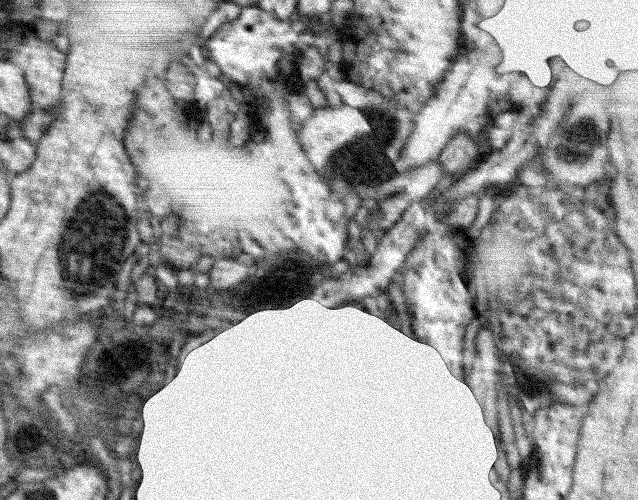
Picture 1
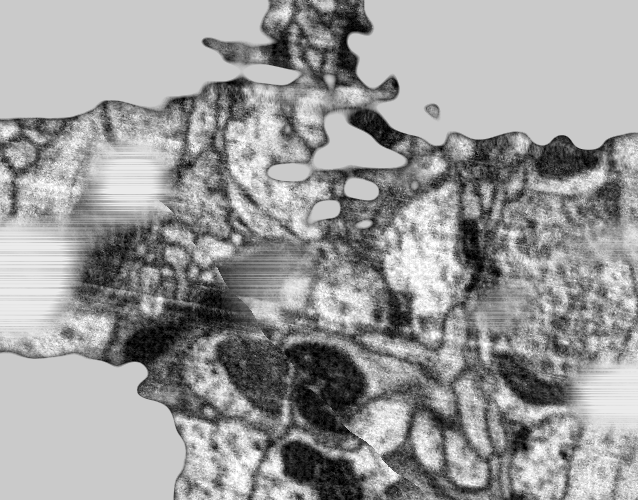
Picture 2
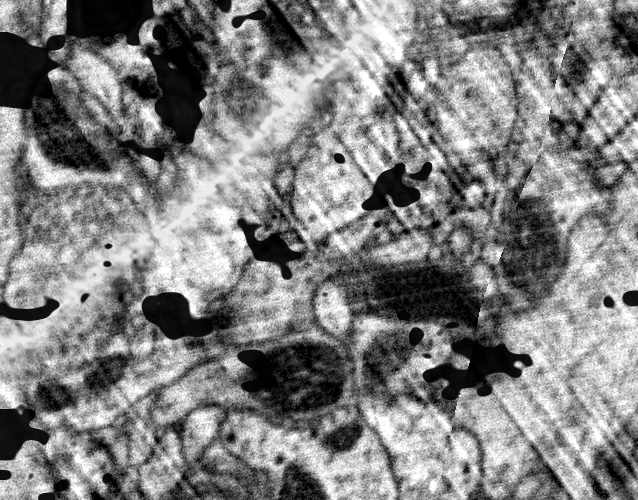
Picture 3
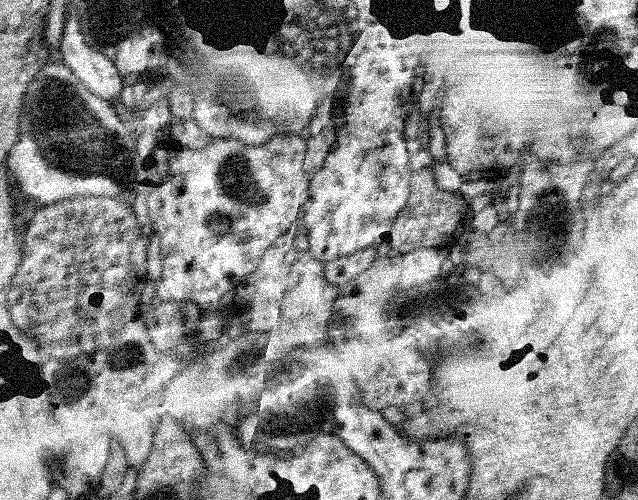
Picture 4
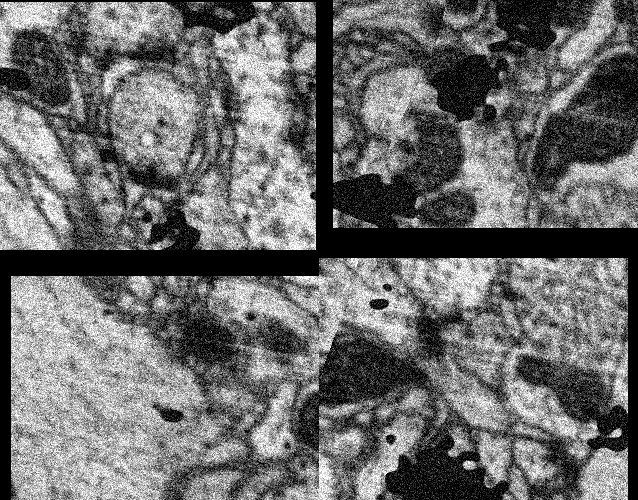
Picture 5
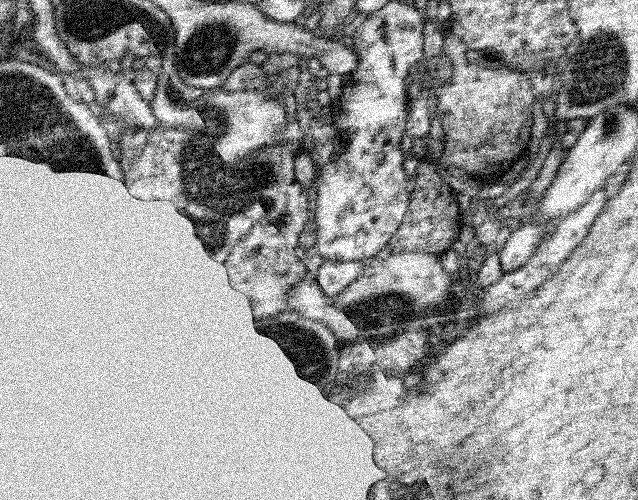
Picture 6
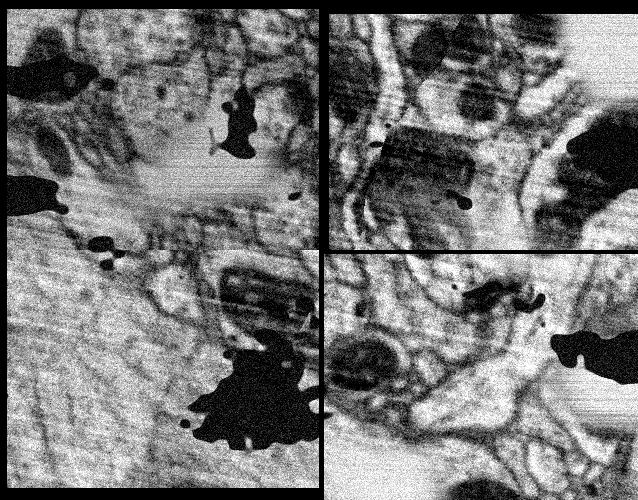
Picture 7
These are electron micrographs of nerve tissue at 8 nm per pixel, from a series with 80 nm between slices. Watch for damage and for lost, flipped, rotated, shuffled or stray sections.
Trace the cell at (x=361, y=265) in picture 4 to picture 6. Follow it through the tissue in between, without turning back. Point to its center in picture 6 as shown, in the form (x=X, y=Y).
(x=332, y=277)

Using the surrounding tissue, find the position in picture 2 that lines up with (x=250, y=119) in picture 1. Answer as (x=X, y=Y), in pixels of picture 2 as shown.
(x=233, y=97)

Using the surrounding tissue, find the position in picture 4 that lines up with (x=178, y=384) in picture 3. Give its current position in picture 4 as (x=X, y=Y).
(x=201, y=371)

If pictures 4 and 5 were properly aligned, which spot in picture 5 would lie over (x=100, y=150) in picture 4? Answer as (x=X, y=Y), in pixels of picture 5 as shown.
(x=574, y=133)

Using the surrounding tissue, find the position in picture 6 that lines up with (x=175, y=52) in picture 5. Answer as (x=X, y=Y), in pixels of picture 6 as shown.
(x=464, y=53)

